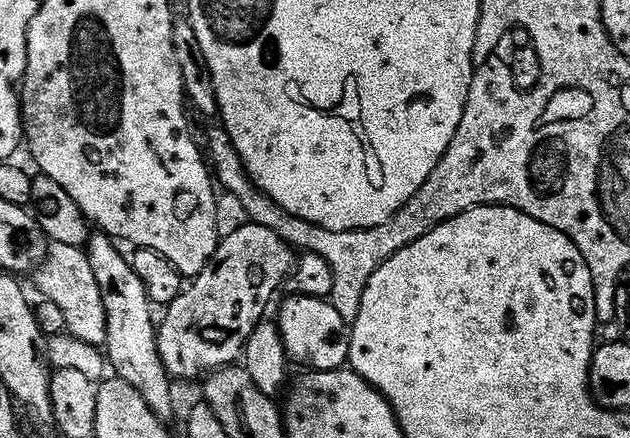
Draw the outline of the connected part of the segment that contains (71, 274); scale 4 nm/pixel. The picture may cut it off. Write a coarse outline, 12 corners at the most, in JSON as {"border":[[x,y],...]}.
{"border":[[56,245],[44,265],[48,299],[68,333],[108,341],[105,306],[88,253]]}

